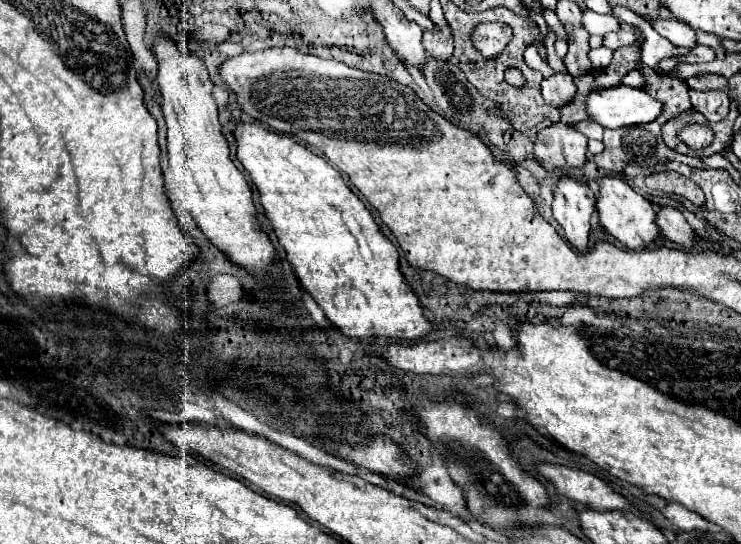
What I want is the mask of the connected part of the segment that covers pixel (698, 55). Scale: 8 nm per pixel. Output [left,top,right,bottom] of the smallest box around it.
[664,45,714,71]

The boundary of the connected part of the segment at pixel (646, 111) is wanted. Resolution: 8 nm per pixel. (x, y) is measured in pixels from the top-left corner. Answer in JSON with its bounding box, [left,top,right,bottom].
[586,85,660,129]

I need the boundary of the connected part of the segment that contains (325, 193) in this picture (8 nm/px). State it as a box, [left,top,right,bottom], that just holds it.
[234,123,434,341]

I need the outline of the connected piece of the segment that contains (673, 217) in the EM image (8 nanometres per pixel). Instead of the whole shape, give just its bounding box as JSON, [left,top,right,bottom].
[658,207,698,249]

